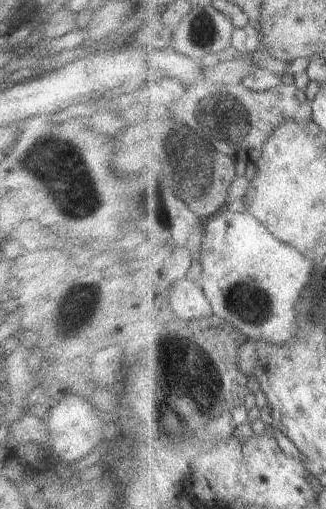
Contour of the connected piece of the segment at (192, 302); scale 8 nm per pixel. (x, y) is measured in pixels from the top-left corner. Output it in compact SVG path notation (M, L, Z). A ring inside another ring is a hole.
M190 278L181 279L179 285L173 285L171 287L171 293L169 293L169 305L167 307L173 307L177 318L183 320L195 320L195 319L207 319L214 314L213 305L211 301L204 295L202 287L199 281L191 281Z

